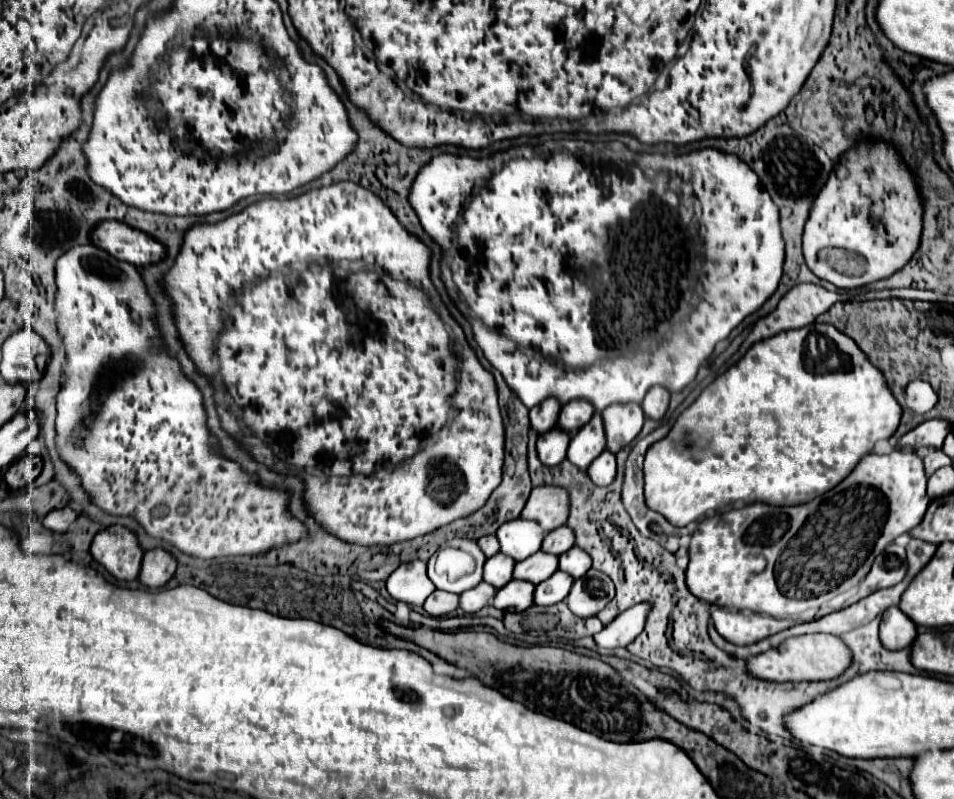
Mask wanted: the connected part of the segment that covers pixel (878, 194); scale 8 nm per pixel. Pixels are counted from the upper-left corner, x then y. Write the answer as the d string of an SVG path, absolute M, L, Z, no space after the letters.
M859 142L855 150L847 150L839 160L839 166L829 174L823 192L815 196L815 204L811 204L811 216L803 228L803 256L809 270L835 284L837 288L859 288L891 274L899 272L917 252L919 248L919 234L923 224L923 196L919 194L917 176L905 168L903 156L895 150L895 146L887 142Z

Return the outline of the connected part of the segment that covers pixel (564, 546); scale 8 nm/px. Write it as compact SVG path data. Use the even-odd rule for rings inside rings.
M561 526L561 528L551 530L551 534L545 536L541 550L549 552L549 554L555 554L555 556L561 556L573 544L575 544L575 532L569 526Z

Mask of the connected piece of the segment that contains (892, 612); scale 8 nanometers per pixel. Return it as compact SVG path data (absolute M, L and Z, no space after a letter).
M897 606L883 612L881 620L881 642L887 646L887 650L901 650L909 648L915 640L917 626L911 622Z

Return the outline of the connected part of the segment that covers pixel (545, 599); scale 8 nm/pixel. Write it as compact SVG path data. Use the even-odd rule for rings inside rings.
M557 570L551 578L537 584L535 604L537 606L551 606L551 604L557 604L557 602L565 600L571 586L573 586L573 578L567 572Z

